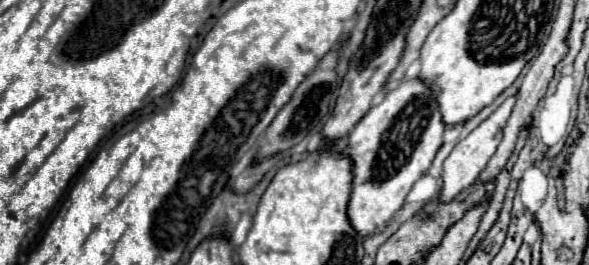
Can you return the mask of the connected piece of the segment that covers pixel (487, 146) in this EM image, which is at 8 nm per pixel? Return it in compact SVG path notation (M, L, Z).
M515 94L515 96L509 96L487 120L483 120L467 138L463 138L463 140L453 148L453 152L449 154L449 158L447 158L445 164L443 164L443 190L441 190L441 194L439 194L439 200L441 200L441 202L453 200L463 188L471 186L471 184L477 180L477 176L479 176L481 170L487 166L489 158L495 154L495 150L497 150L497 146L499 146L499 142L501 142L501 138L503 138L503 126L505 126L507 118L509 118L509 114L511 114L511 110L513 110L513 106L515 106L515 100L517 100L517 94Z

